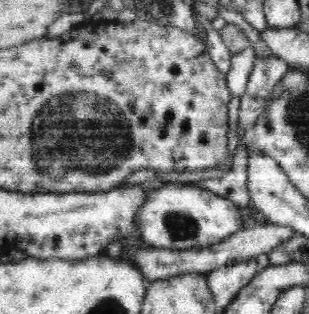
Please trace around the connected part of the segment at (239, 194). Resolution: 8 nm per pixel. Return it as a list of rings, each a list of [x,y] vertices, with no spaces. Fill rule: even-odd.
[[[238,125],[238,144],[236,152],[232,159],[233,165],[227,175],[221,179],[202,179],[200,181],[189,182],[188,185],[194,187],[201,187],[207,189],[223,199],[235,203],[241,208],[249,207],[250,195],[248,189],[248,165],[249,165],[249,152],[247,152],[246,145],[244,145],[244,128]]]

